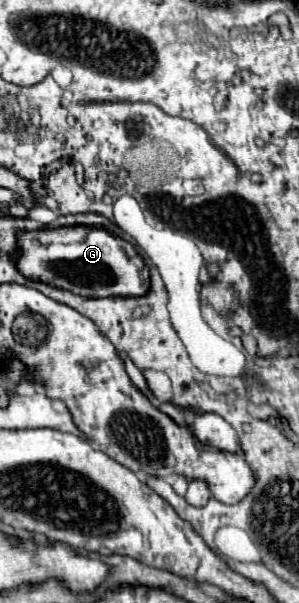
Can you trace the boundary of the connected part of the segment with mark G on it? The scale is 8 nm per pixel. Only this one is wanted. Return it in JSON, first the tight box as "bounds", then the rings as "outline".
{"bounds":[18,227,150,297],"outline":[[[60,227],[18,235],[22,275],[68,289],[84,297],[136,297],[150,287],[148,267],[128,241],[122,241],[104,227]]]}

